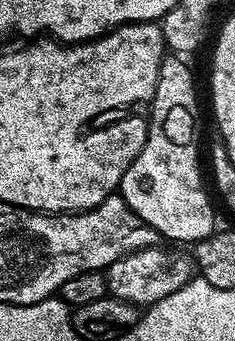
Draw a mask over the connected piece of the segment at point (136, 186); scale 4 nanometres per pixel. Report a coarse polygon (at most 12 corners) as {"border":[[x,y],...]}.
{"border":[[165,56],[119,196],[165,242],[217,232],[187,60]]}

